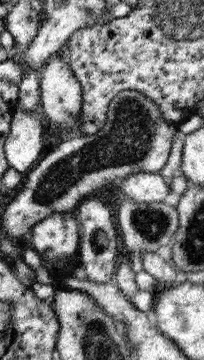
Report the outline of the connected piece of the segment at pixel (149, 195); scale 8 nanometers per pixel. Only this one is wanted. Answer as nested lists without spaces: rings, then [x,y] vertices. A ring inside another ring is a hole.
[[[137,172],[123,179],[118,191],[122,192],[120,197],[124,196],[136,202],[162,202],[168,195],[169,184],[157,172]]]

